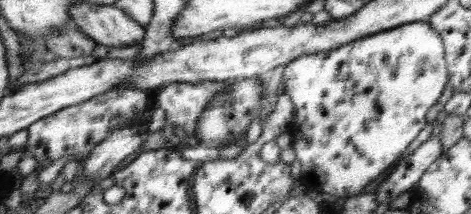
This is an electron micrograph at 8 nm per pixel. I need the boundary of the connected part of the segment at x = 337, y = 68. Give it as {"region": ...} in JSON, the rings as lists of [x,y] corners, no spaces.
{"region":[[[424,21],[360,37],[332,51],[304,55],[284,66],[284,93],[294,103],[294,118],[288,126],[296,159],[301,163],[299,187],[330,193],[338,198],[358,195],[362,186],[378,178],[416,140],[426,126],[426,114],[442,96],[448,69],[443,38]]]}

